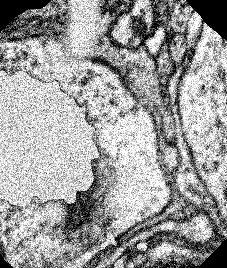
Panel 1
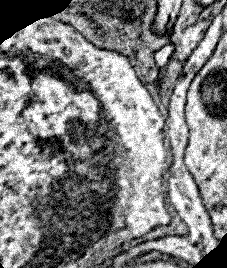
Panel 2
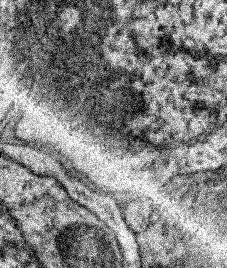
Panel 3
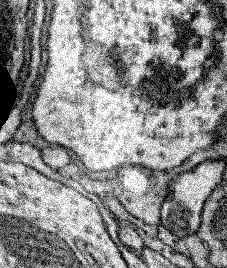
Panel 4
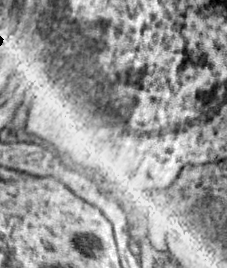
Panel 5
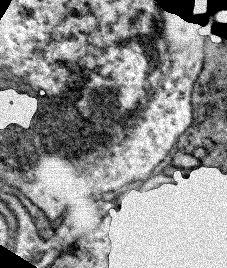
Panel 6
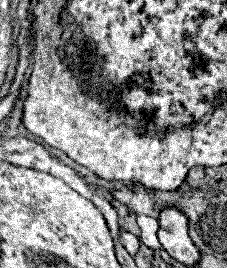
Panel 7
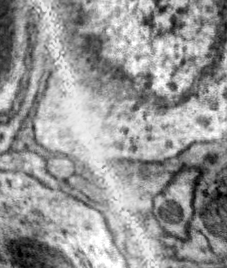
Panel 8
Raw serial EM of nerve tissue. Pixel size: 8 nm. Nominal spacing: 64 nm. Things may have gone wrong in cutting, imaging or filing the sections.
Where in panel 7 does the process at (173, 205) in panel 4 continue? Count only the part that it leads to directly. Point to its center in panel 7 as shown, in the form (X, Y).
(174, 238)

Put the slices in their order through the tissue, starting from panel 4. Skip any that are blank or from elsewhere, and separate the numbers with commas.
4, 8, 1, 7, 5, 2, 6, 3

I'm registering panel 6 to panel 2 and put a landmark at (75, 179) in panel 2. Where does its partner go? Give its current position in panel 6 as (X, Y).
(58, 113)

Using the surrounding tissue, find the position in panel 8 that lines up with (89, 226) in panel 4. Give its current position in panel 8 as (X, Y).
(93, 236)

